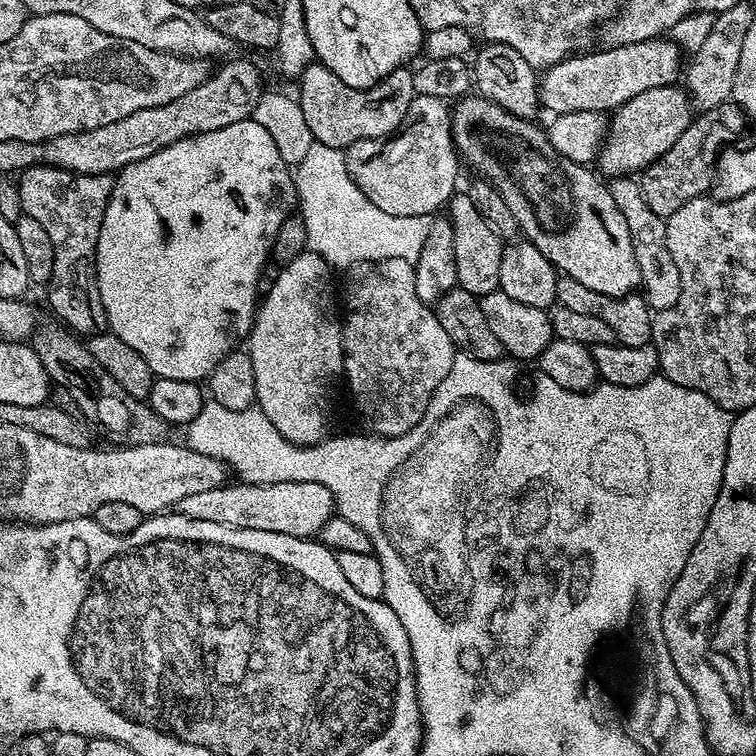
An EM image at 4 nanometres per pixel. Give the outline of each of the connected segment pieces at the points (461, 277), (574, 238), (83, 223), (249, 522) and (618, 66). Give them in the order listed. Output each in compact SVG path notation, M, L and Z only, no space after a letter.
M466 194L453 195L446 205L446 218L452 223L454 234L454 266L456 267L456 283L476 297L485 296L497 291L502 274L502 254L505 241L482 218L478 206Z
M469 94L455 101L452 108L452 140L461 161L467 167L469 164L477 168L485 181L495 184L502 198L506 198L506 206L510 206L510 214L514 214L523 239L538 246L557 273L574 278L574 282L582 282L589 290L598 290L598 294L630 296L641 287L630 226L626 226L622 210L614 206L611 187L591 167L556 155L543 127L502 110L502 106L482 95Z
M36 164L18 176L25 216L38 218L54 246L54 274L46 285L48 304L57 312L59 323L84 338L109 331L106 310L98 290L96 251L102 218L110 202L113 177L67 172Z
M225 482L214 490L201 490L198 494L189 494L178 505L179 515L189 516L198 522L218 522L218 526L241 528L242 530L270 530L278 534L312 538L319 533L324 523L334 516L334 505L330 490L318 486L318 482L274 482L273 484L245 484L243 482Z
M668 38L619 44L616 48L604 46L601 49L601 52L588 52L585 56L573 54L547 69L539 77L541 105L549 108L552 114L578 110L608 114L646 90L676 84L682 72L680 48L671 44Z

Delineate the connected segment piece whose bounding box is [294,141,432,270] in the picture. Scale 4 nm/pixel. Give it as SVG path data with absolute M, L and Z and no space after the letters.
M314 142L304 160L297 164L294 170L296 181L297 201L300 215L306 226L307 249L318 254L331 267L347 269L355 264L372 263L386 258L401 258L413 264L421 253L422 245L426 242L429 228L432 225L431 217L414 215L403 217L402 215L388 214L366 198L362 190L350 178L346 168L345 151L325 143Z

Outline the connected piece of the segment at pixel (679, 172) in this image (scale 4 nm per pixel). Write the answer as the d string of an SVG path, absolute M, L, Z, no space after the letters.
M731 102L711 108L709 112L700 112L686 130L686 134L682 134L682 138L678 138L678 142L674 142L674 146L670 146L666 154L662 154L645 168L639 177L638 183L646 198L646 206L650 206L654 214L666 218L674 214L678 206L690 202L690 198L705 195L716 179L716 159L725 148L739 141L736 139L743 134L744 123L744 111Z

